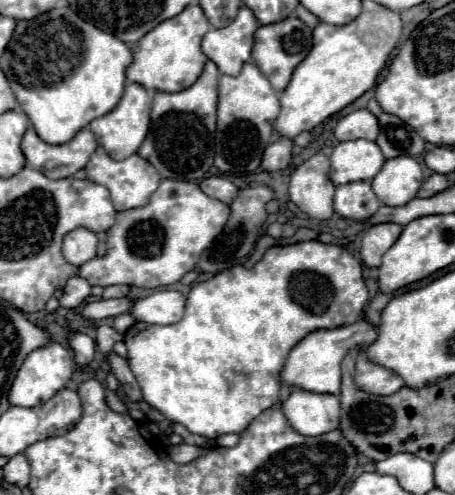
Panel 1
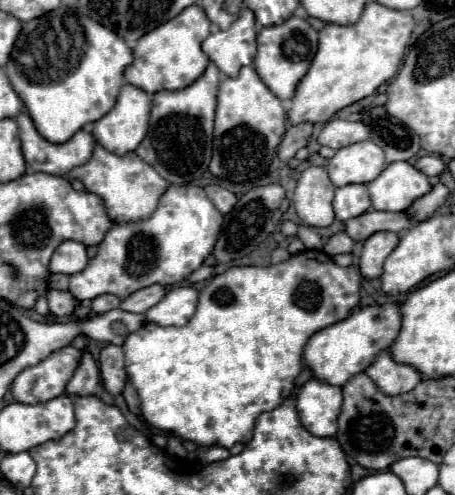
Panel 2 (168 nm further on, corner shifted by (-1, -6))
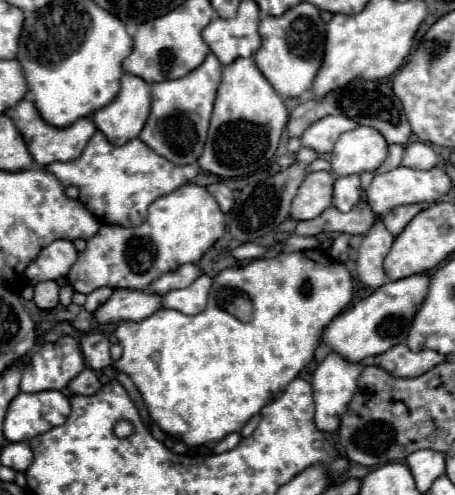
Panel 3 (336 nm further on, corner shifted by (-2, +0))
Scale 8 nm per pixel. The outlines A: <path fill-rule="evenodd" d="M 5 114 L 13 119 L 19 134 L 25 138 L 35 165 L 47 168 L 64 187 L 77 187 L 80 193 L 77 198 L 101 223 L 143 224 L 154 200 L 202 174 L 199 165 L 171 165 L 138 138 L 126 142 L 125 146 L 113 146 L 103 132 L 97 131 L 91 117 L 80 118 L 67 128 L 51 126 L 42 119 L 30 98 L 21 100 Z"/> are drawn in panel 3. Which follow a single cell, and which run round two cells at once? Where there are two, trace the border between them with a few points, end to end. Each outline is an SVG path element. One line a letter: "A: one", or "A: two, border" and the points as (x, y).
A: two, border (97, 131), (87, 141), (77, 158), (69, 161), (54, 161), (45, 167)

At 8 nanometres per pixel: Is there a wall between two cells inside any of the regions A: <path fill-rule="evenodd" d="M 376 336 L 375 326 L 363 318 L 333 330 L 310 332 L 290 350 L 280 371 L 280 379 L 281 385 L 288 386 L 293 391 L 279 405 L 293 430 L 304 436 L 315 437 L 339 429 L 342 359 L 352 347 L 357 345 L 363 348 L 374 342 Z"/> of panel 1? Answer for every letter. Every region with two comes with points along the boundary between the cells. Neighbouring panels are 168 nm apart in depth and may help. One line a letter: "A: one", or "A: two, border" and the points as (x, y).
A: two, border (293, 389), (311, 390), (316, 393), (333, 393), (338, 396)

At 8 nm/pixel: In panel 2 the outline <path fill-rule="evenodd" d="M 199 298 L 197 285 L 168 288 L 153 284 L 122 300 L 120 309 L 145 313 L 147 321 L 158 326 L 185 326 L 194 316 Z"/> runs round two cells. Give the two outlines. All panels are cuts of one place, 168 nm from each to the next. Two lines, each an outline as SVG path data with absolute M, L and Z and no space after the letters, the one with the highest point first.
M153 284L152 287L141 288L126 300L122 300L120 309L128 312L144 313L159 304L166 296L168 287L162 284Z
M197 285L170 287L159 304L144 312L145 317L158 326L185 326L194 316L199 298Z

